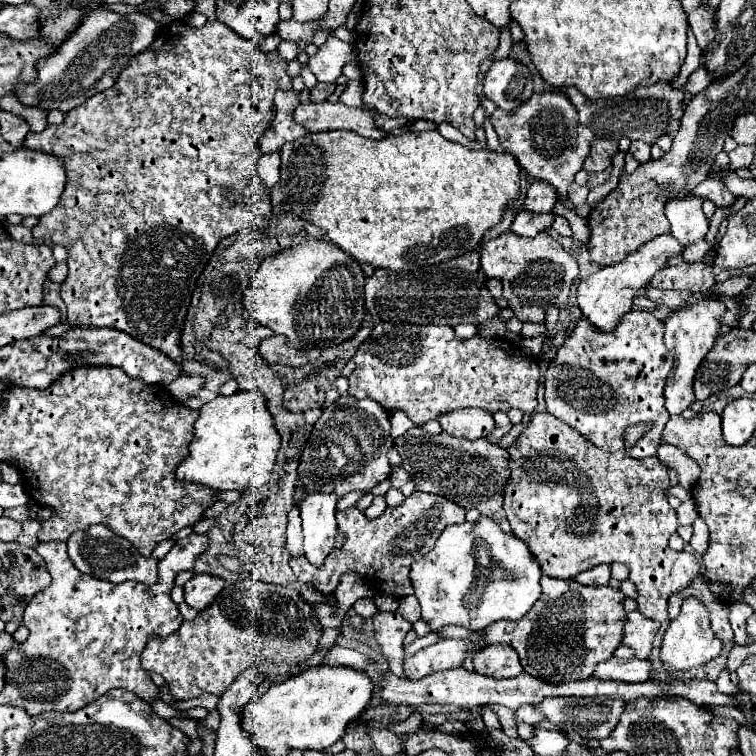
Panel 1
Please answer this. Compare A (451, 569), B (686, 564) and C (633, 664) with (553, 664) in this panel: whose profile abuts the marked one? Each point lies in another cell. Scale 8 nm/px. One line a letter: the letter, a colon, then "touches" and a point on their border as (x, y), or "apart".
A: touches (524, 614)
B: touches (557, 577)
C: touches (598, 662)

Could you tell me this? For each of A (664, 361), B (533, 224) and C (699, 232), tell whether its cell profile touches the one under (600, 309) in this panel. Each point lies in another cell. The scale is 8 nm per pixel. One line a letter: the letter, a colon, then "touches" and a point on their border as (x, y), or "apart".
A: touches (603, 329)
B: apart
C: touches (675, 239)

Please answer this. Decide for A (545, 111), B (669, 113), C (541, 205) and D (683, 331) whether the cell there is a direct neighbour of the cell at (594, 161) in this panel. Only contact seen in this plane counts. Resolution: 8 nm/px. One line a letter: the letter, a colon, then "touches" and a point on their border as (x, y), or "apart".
A: touches (588, 153)
B: touches (606, 138)
C: apart
D: apart

